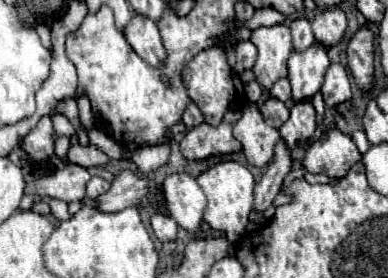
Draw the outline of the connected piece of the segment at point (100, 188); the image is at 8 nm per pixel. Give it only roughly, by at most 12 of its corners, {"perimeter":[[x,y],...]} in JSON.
{"perimeter":[[92,177],[86,187],[86,197],[98,207],[98,197],[110,189],[102,177]]}

